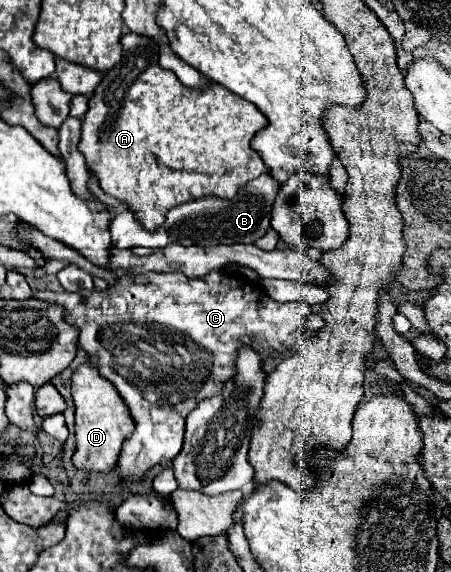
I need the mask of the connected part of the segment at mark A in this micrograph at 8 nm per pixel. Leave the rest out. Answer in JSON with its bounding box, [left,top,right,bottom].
[78,34,268,232]

